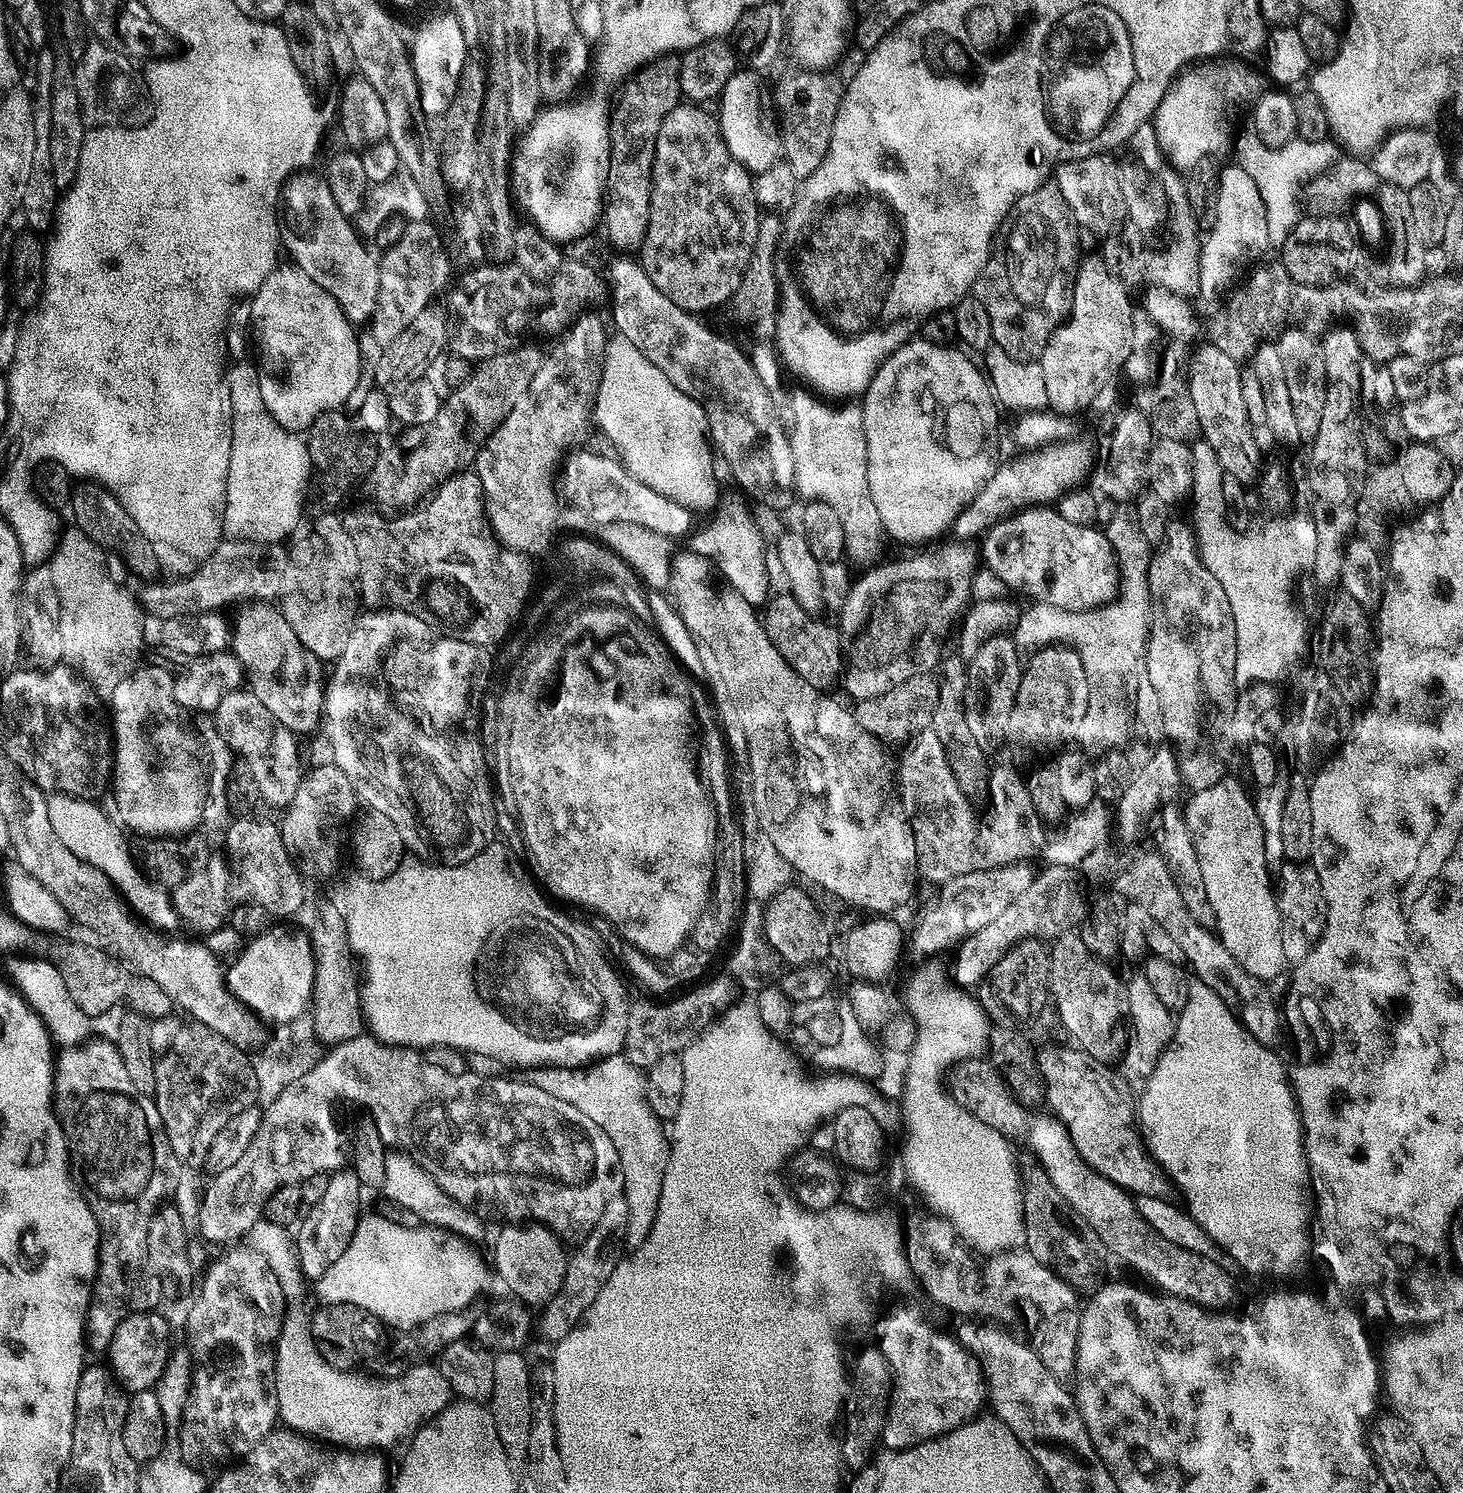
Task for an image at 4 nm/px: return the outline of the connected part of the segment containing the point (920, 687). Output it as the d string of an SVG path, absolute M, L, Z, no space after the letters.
M925 674L916 676L910 682L903 683L902 686L895 687L884 695L859 701L854 711L859 725L876 740L885 747L900 748L931 729L939 697L939 681L933 675Z

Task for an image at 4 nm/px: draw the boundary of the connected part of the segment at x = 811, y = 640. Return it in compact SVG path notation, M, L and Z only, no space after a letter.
M792 595L776 596L762 612L762 623L770 642L774 642L774 650L786 658L786 662L810 686L821 690L832 690L841 683L845 666L840 633L824 621L819 615L802 610Z

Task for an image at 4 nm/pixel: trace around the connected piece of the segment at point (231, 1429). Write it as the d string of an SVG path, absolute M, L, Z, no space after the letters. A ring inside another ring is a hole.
M236 1246L228 1251L232 1250L233 1252L226 1253L217 1264L215 1261L203 1273L203 1276L205 1275L204 1286L201 1288L198 1298L193 1302L186 1318L186 1336L188 1338L186 1344L192 1354L193 1371L191 1390L188 1392L187 1405L184 1407L184 1417L180 1424L180 1453L183 1456L183 1460L195 1468L214 1466L224 1458L234 1456L236 1456L235 1458L243 1458L247 1456L250 1449L256 1448L261 1441L266 1439L269 1433L275 1429L278 1422L279 1408L277 1406L275 1385L276 1344L280 1340L280 1335L286 1323L284 1310L285 1312L287 1311L288 1303L278 1278L274 1278L274 1270L270 1270L270 1266L266 1266L266 1262L252 1248Z

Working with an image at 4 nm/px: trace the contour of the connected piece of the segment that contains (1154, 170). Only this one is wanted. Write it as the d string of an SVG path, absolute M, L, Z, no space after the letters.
M1150 122L1138 126L1138 130L1131 136L1128 146L1129 149L1132 148L1133 152L1131 153L1135 156L1135 159L1139 160L1140 164L1155 178L1161 192L1168 200L1169 207L1172 209L1170 216L1172 238L1170 244L1154 251L1153 254L1151 251L1151 254L1145 259L1145 279L1155 287L1169 289L1171 292L1188 294L1190 290L1195 291L1199 287L1197 278L1202 240L1196 226L1195 218L1197 219L1197 217L1189 206L1187 185L1180 180L1182 178L1179 171L1164 159L1161 147L1158 146L1157 132Z

